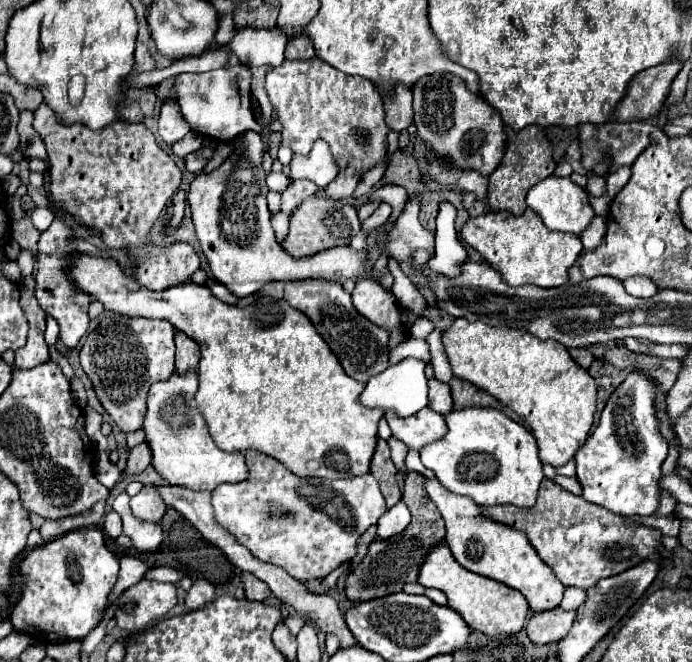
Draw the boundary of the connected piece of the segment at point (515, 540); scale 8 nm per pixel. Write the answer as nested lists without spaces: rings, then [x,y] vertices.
[[[428,478],[424,488],[446,522],[446,544],[460,566],[520,590],[534,612],[556,608],[562,602],[564,586],[552,574],[552,570],[540,562],[540,556],[536,550],[532,550],[524,530],[512,530],[510,526],[500,526],[500,522],[492,522],[490,518],[480,518],[480,506],[476,506],[476,502],[444,490],[436,478]]]

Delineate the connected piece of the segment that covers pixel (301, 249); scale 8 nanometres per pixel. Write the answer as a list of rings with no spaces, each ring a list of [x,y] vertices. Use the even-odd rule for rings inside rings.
[[[310,196],[306,198],[296,212],[290,218],[290,232],[288,238],[284,240],[282,248],[294,256],[294,258],[306,258],[336,246],[348,246],[350,240],[360,232],[360,220],[358,220],[358,212],[352,204],[348,204],[346,200],[328,200],[328,198],[320,198],[320,196]]]

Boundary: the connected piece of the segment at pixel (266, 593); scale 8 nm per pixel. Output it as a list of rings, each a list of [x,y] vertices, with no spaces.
[[[242,572],[242,584],[244,584],[244,590],[246,590],[246,598],[248,600],[256,600],[256,602],[262,602],[266,598],[270,598],[270,590],[268,590],[268,584],[264,584],[262,580],[258,580],[254,574],[250,572]]]

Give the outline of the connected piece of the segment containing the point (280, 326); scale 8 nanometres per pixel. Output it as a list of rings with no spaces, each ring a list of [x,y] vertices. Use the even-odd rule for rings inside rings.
[[[72,252],[68,256],[66,274],[76,288],[90,294],[92,300],[100,300],[108,312],[164,318],[200,346],[200,388],[196,392],[196,402],[210,436],[220,450],[258,450],[280,460],[298,476],[350,478],[368,472],[382,410],[370,410],[358,402],[358,394],[364,390],[364,384],[344,374],[344,368],[340,362],[336,362],[336,356],[320,334],[316,334],[316,328],[312,322],[308,322],[308,316],[288,306],[284,298],[274,300],[270,296],[262,296],[254,304],[238,308],[212,296],[208,286],[194,282],[172,286],[164,294],[154,296],[150,290],[140,288],[134,278],[122,274],[114,260],[90,252]]]

